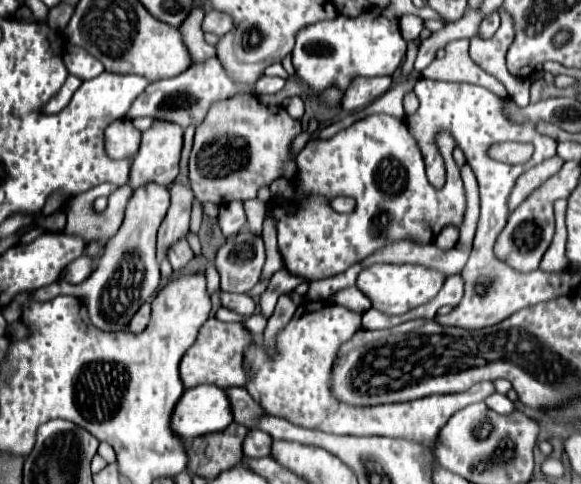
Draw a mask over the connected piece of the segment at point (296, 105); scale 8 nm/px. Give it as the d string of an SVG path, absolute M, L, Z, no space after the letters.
M299 96L285 98L283 106L285 106L285 110L287 110L293 118L301 118L301 116L303 116L303 100L301 100Z

